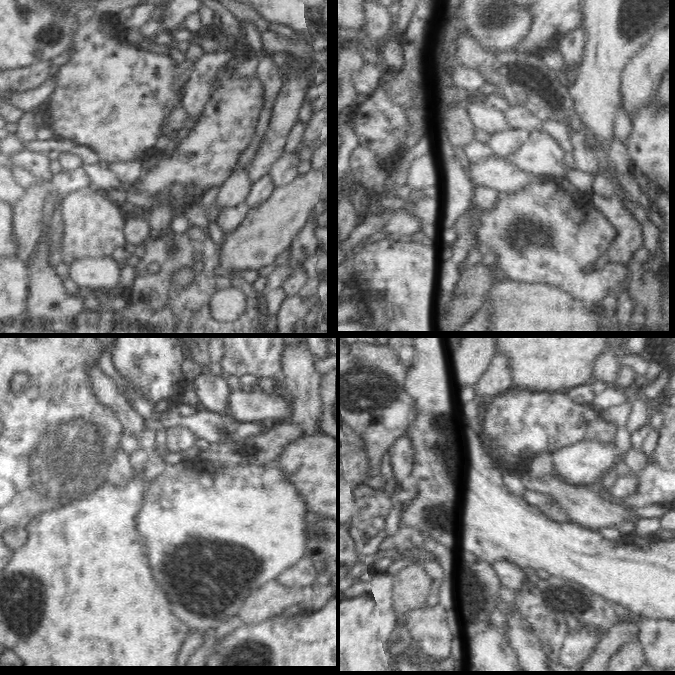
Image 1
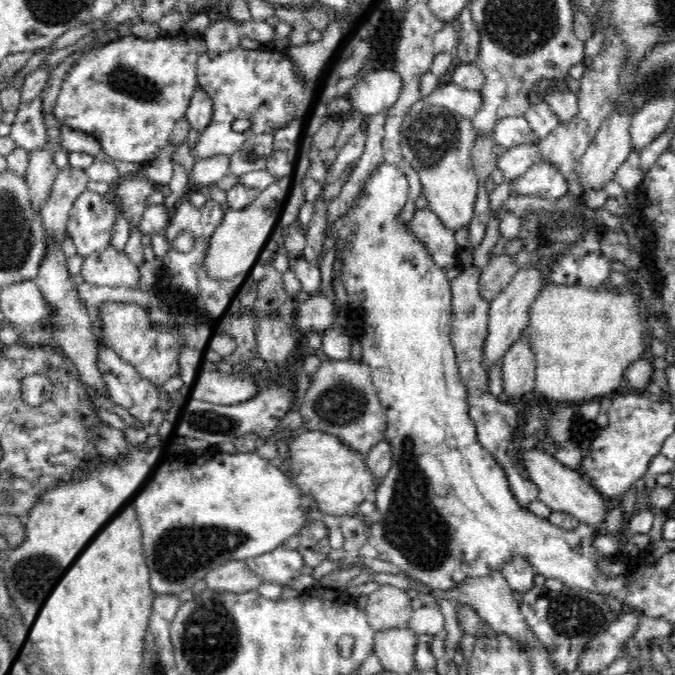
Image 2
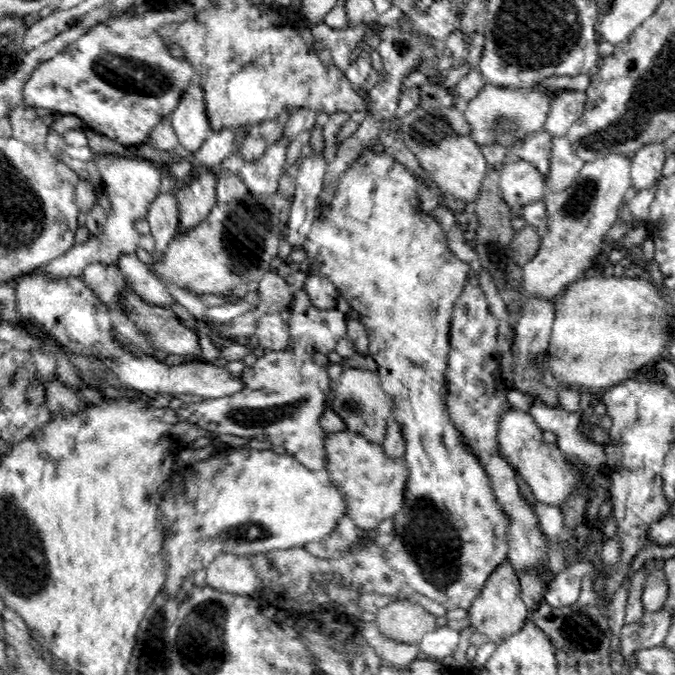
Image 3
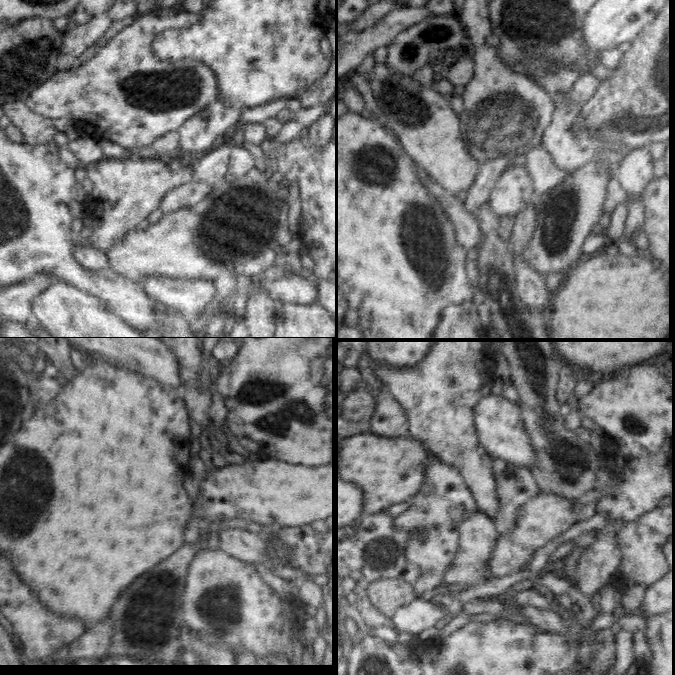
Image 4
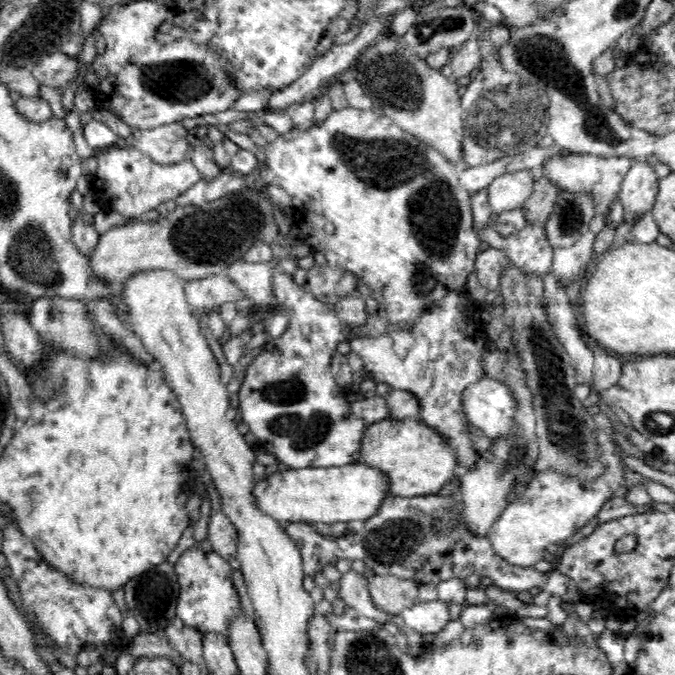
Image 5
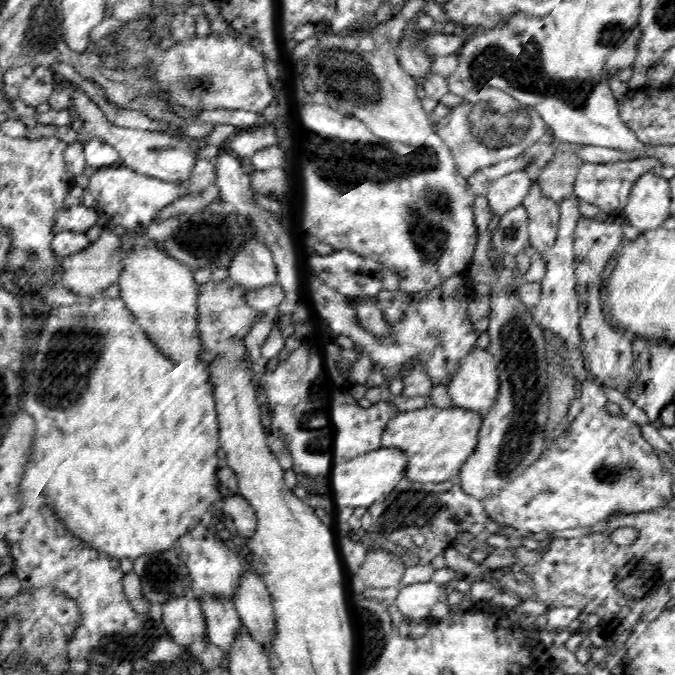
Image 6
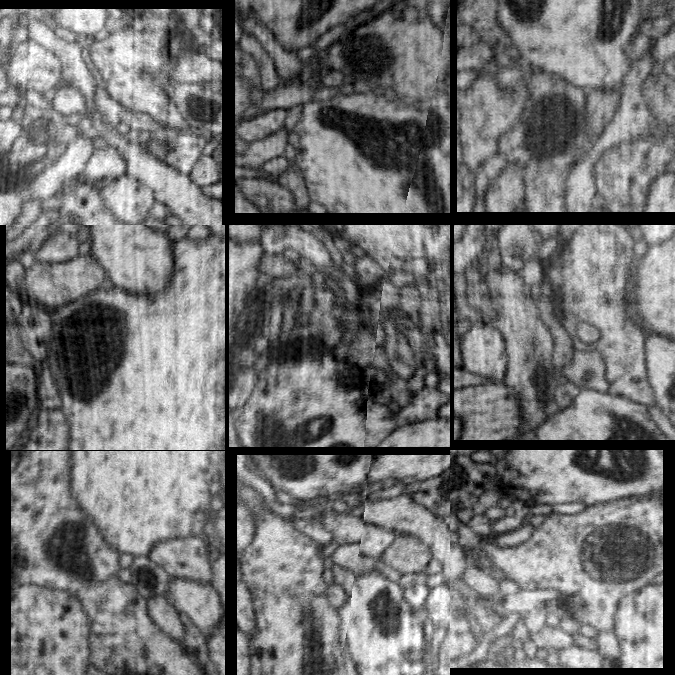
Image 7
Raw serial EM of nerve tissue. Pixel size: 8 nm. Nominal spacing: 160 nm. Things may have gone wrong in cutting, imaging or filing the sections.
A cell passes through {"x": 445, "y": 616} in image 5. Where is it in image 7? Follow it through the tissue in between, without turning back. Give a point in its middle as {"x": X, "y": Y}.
{"x": 443, "y": 605}

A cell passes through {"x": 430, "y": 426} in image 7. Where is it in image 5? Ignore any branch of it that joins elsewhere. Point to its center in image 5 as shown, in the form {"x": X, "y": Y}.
{"x": 347, "y": 493}

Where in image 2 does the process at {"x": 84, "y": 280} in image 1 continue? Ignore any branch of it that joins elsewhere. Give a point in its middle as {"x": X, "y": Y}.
{"x": 112, "y": 267}

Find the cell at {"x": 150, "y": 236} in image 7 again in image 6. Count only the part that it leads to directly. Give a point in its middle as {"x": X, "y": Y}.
{"x": 316, "y": 656}

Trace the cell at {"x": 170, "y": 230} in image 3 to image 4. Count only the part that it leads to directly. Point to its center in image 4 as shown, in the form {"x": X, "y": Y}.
{"x": 192, "y": 193}

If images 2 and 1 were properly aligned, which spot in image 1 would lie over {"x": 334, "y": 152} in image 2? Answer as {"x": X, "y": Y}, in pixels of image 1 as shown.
{"x": 360, "y": 144}

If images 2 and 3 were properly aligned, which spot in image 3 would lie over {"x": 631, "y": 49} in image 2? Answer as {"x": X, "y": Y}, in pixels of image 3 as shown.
{"x": 646, "y": 60}

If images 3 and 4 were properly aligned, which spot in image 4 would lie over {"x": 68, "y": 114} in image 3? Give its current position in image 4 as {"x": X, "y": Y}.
{"x": 76, "y": 131}

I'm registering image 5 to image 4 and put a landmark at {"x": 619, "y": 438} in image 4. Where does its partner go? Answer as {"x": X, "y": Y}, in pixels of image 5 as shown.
{"x": 636, "y": 441}

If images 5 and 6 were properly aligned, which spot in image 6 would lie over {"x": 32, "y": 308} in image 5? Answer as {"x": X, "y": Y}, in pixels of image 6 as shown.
{"x": 36, "y": 315}

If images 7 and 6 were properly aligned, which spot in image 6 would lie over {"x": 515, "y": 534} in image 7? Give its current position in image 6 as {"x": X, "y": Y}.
{"x": 522, "y": 556}

